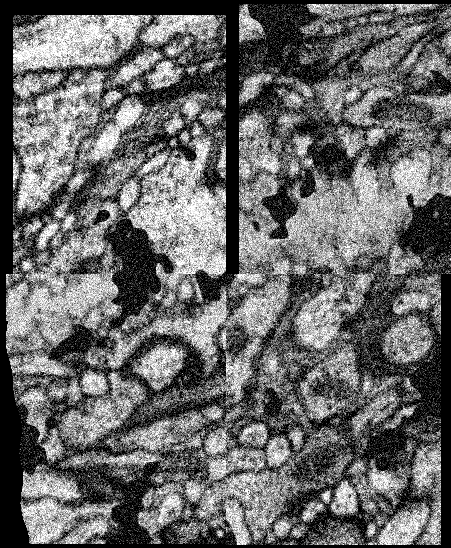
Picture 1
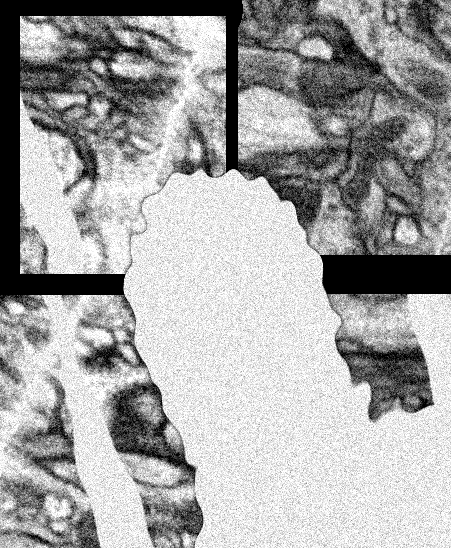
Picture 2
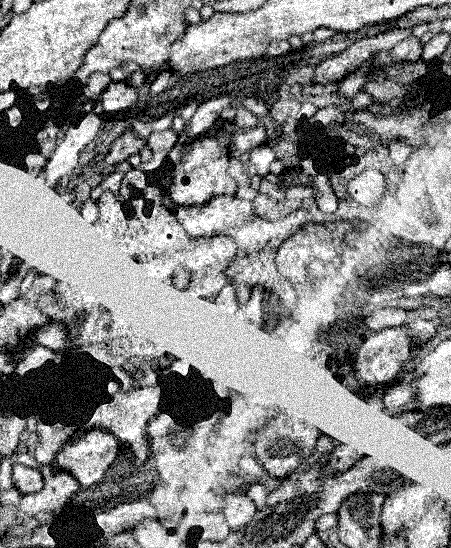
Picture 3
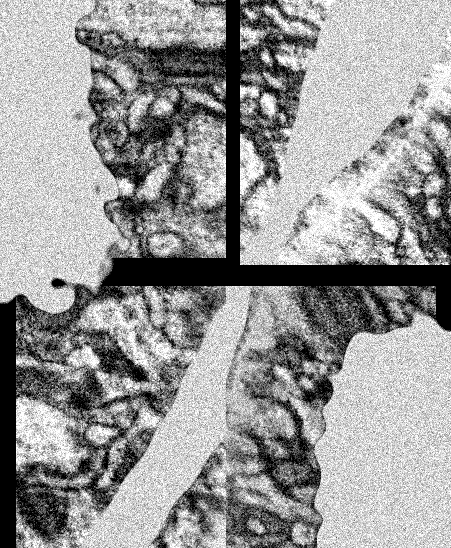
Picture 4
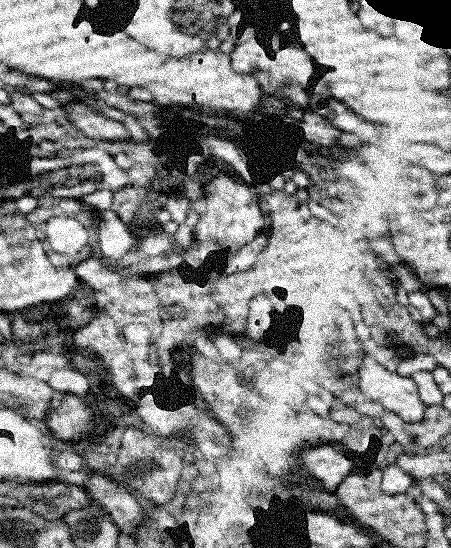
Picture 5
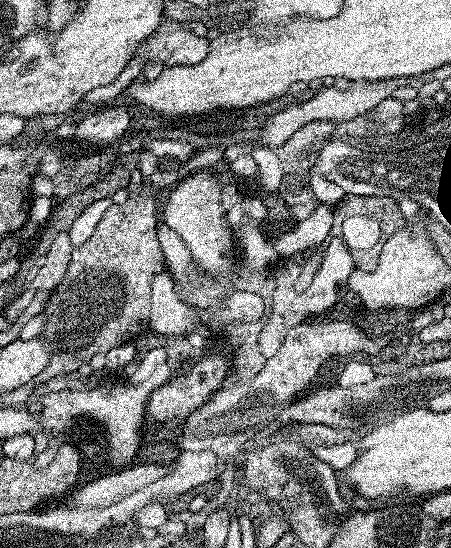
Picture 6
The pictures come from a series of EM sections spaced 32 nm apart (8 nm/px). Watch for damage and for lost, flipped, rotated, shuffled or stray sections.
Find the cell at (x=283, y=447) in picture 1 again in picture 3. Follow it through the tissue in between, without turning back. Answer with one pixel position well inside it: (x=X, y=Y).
(x=241, y=510)

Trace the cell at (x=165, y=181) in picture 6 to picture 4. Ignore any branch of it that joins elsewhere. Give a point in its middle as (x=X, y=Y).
(x=196, y=97)

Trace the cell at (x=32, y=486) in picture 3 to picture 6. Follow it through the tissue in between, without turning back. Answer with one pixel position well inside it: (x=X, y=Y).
(x=21, y=448)

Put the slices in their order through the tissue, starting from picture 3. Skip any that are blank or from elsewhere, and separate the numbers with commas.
3, 1, 5, 2, 4, 6

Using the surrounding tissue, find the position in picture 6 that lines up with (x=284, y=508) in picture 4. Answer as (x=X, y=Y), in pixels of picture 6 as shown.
(x=168, y=487)

